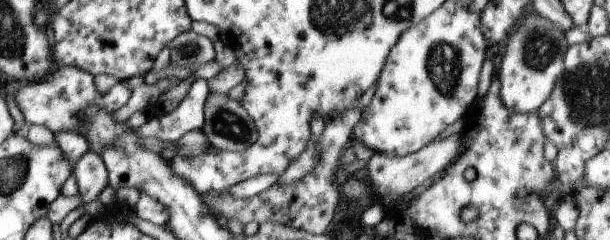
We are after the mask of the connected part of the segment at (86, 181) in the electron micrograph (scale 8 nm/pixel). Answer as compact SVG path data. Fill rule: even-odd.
M87 151L75 163L73 176L81 194L81 204L95 200L99 193L109 186L108 174L103 161L91 151Z

